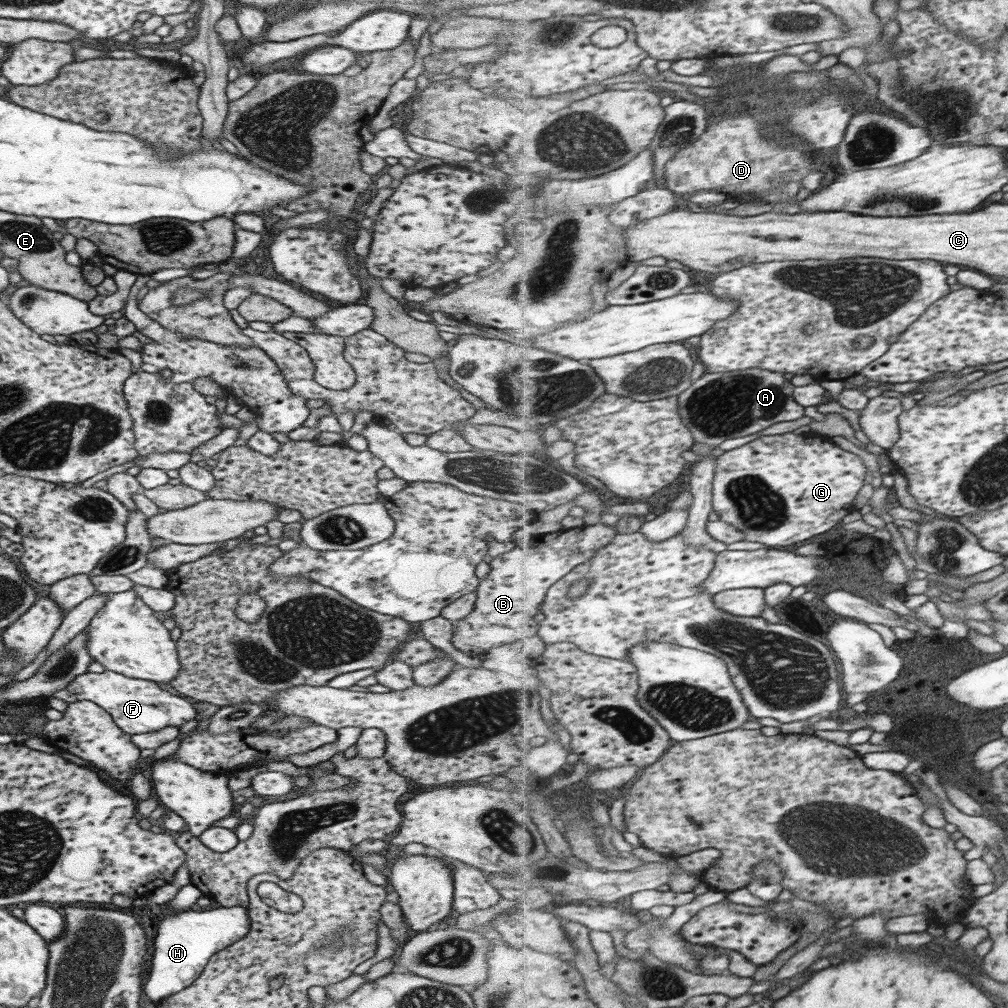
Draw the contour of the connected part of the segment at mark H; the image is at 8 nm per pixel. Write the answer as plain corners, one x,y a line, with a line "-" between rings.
214,905
213,908
202,911
187,909
165,913
155,928
149,976
143,984
141,994
150,1002
156,1003
189,986
203,970
209,957
237,939
243,938
249,930
249,925
246,908
241,906
225,908

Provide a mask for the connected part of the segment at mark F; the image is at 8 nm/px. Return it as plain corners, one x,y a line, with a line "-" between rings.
111,671
102,673
83,673
74,676
65,688
53,692
51,698
59,698
66,703
80,700
88,700
100,706
112,718
112,721
129,735
141,734
153,730
159,730
166,726
180,726
193,720
196,708
185,697
171,695
157,687
151,681
127,678
126,676

